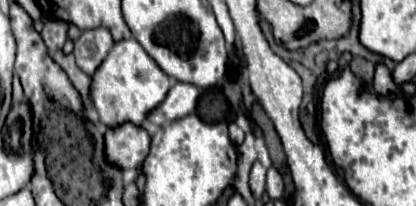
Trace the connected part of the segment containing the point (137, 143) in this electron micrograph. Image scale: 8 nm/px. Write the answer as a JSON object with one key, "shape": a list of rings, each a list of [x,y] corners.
{"shape":[[[124,122],[104,134],[106,158],[122,170],[138,168],[150,152],[150,132],[144,126]]]}

